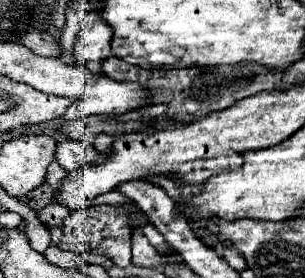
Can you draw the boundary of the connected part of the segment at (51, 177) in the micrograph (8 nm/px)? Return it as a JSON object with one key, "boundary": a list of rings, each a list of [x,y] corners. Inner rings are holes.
{"boundary":[[[51,163],[51,165],[49,165],[49,171],[47,171],[47,183],[51,185],[53,191],[57,191],[59,183],[61,183],[65,177],[67,177],[67,173],[65,173],[63,169],[59,169],[57,163]]]}

